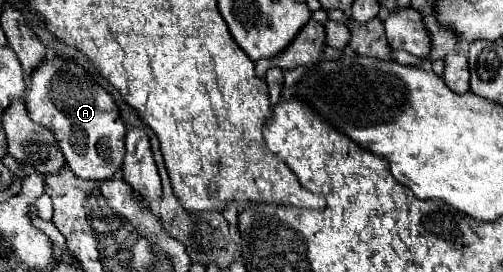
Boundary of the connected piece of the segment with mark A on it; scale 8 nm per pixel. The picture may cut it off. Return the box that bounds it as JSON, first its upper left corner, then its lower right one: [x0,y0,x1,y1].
[25,57,127,181]

